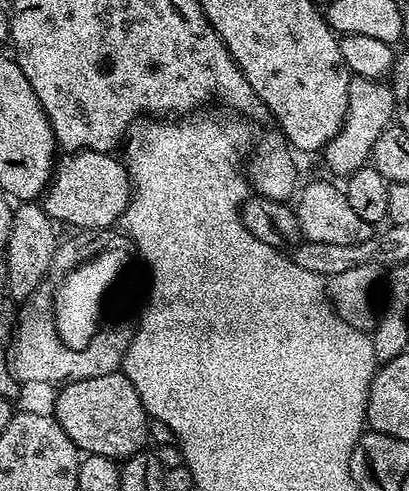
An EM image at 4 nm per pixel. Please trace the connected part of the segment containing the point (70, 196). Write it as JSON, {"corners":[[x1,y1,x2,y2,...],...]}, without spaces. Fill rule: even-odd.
{"corners":[[76,152,66,157,67,161,60,163,54,169,53,179,42,197,43,209,48,212,52,220,60,225,72,224,72,229,107,230,110,224,118,225,122,221,125,210,133,199,133,185,131,173,126,163,115,161,114,155,106,152]]}

